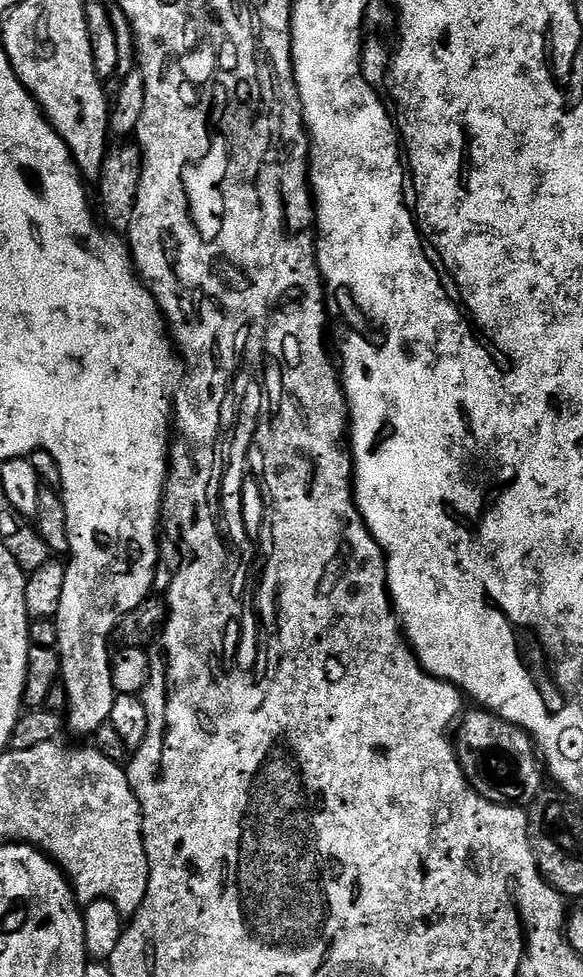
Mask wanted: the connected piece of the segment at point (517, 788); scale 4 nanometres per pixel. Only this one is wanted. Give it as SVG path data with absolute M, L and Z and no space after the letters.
M465 711L454 732L456 756L469 786L482 798L495 804L531 805L541 795L543 788L540 787L546 781L546 772L532 737L517 724L506 722L490 711L475 711Z

